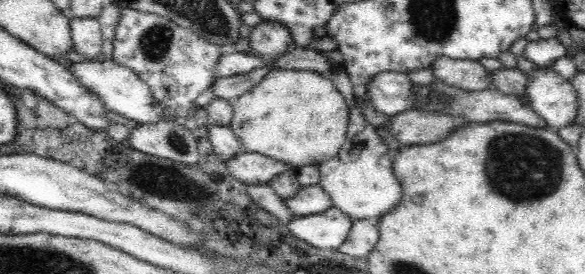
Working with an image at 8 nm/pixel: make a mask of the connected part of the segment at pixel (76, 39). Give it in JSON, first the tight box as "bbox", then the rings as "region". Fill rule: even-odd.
{"bbox":[70,18,104,62],"region":[[[72,18],[70,30],[72,30],[74,52],[86,56],[88,62],[102,58],[104,36],[102,36],[102,26],[96,18]]]}

